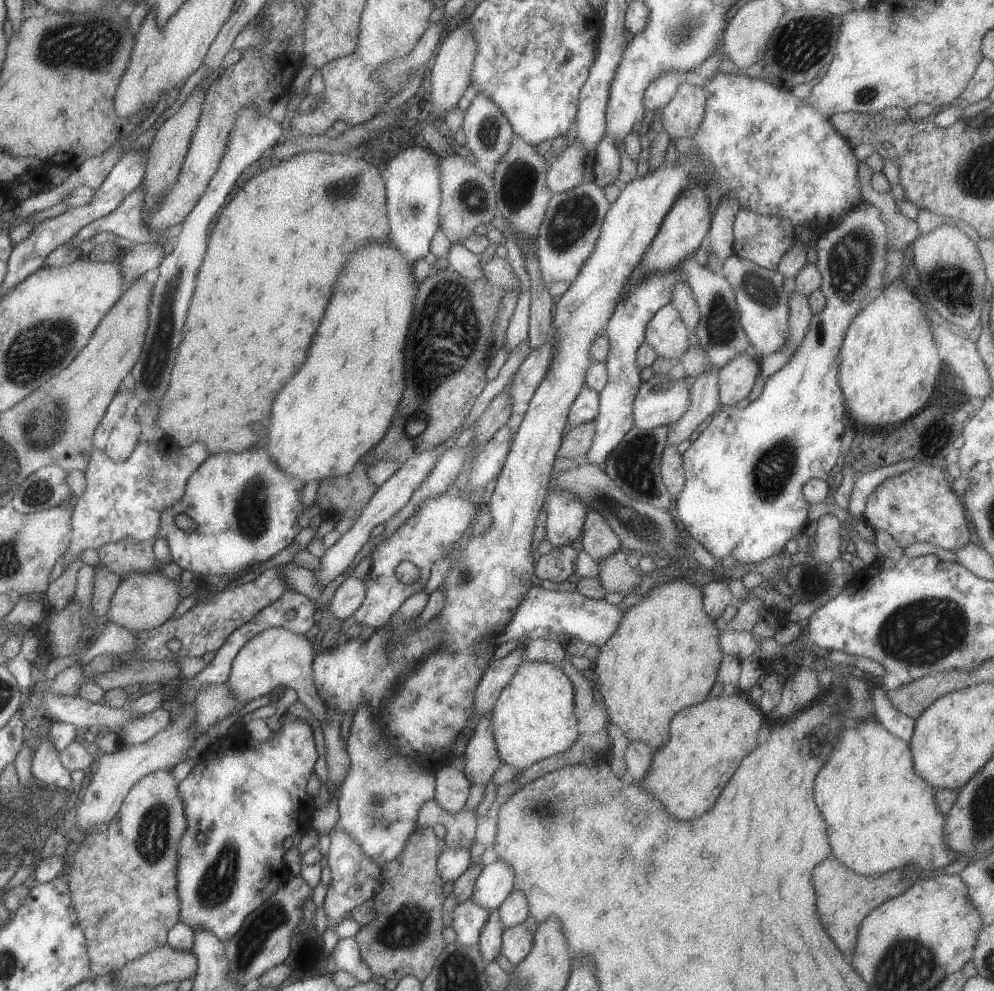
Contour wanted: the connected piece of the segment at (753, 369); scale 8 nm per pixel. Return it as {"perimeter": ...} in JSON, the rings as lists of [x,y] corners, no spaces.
{"perimeter":[[[740,355],[719,370],[721,407],[740,406],[747,401],[759,374],[759,357]]]}

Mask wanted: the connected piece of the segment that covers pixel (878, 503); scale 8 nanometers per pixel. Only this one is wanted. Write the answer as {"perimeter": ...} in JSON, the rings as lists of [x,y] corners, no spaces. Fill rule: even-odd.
{"perimeter":[[[918,464],[909,471],[891,475],[868,496],[862,520],[874,532],[878,528],[890,534],[903,549],[916,542],[928,542],[957,551],[974,541],[974,534],[966,507],[950,483],[947,471],[932,465]]]}

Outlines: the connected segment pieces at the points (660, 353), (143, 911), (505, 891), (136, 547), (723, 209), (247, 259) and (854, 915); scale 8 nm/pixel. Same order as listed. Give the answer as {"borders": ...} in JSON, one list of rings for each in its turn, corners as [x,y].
{"borders":[[[[672,303],[656,311],[645,330],[645,341],[655,348],[658,357],[680,360],[690,348],[690,330]]],[[[167,770],[143,776],[128,793],[105,832],[90,833],[78,846],[69,866],[71,901],[87,940],[91,971],[109,974],[124,964],[167,944],[168,931],[180,923],[177,891],[178,843],[186,830],[184,805],[178,781]]],[[[504,859],[484,865],[475,882],[472,899],[488,912],[498,909],[515,889],[515,874],[510,863]]],[[[126,536],[101,546],[97,551],[102,564],[124,580],[134,573],[154,573],[160,570],[161,566],[153,551],[155,540],[150,537],[139,541]]],[[[734,191],[724,195],[719,206],[711,218],[710,247],[712,253],[720,260],[726,260],[734,255],[734,231],[733,224],[741,204]]],[[[299,150],[292,157],[286,158],[278,164],[273,163],[271,168],[265,169],[264,166],[263,171],[260,170],[259,173],[250,178],[236,192],[234,198],[231,198],[226,208],[220,212],[218,222],[209,234],[207,251],[197,274],[196,286],[187,312],[187,319],[183,326],[184,338],[182,338],[180,346],[177,346],[178,352],[176,352],[176,364],[174,364],[174,370],[172,370],[172,380],[169,382],[166,396],[158,402],[159,415],[157,416],[157,423],[165,433],[165,437],[172,439],[174,444],[181,447],[192,446],[195,442],[204,443],[210,455],[217,455],[221,452],[241,453],[249,450],[252,446],[256,447],[256,444],[260,442],[260,438],[265,437],[268,428],[270,428],[270,408],[272,408],[272,402],[274,402],[276,394],[284,388],[284,384],[298,372],[298,368],[306,360],[306,350],[312,342],[312,334],[318,328],[318,322],[320,322],[320,318],[326,310],[326,304],[328,304],[330,296],[332,296],[332,290],[334,290],[336,278],[340,274],[340,268],[348,260],[350,252],[354,252],[360,244],[368,244],[372,240],[384,242],[388,238],[388,241],[390,241],[390,233],[384,180],[380,178],[379,169],[370,166],[364,160],[358,160],[358,158],[352,158],[352,156],[342,153],[304,152]]],[[[834,856],[826,858],[826,862],[818,864],[814,868],[812,878],[814,878],[814,888],[816,888],[816,898],[818,898],[818,916],[832,936],[832,940],[838,944],[840,952],[846,956],[846,962],[852,960],[854,948],[856,948],[856,936],[860,922],[866,915],[886,902],[892,896],[898,896],[905,893],[916,881],[904,875],[904,869],[884,872],[882,876],[858,876],[856,872],[850,872],[844,864],[838,864]]]]}

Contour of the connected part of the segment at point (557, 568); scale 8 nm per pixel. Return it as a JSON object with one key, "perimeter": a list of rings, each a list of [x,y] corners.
{"perimeter":[[[571,546],[537,555],[535,578],[537,580],[546,579],[552,582],[564,582],[575,572],[576,555],[577,551]]]}

